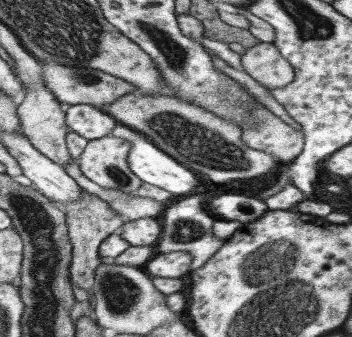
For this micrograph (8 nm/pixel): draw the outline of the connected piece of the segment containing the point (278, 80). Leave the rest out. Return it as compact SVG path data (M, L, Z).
M260 41L239 57L242 69L262 86L284 88L295 79L294 67L286 60L272 42Z

